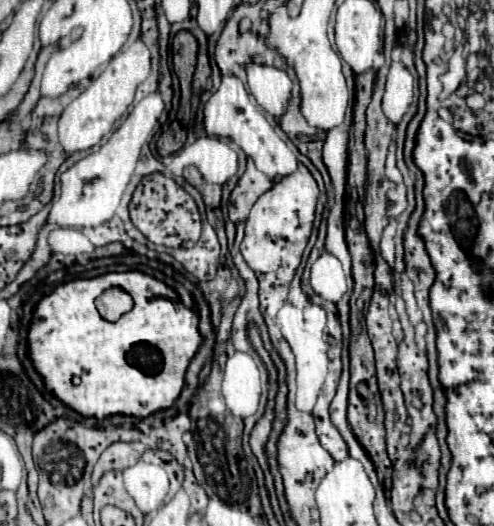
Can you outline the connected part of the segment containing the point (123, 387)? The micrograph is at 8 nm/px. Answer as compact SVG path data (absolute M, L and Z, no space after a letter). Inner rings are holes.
M106 273L94 279L76 279L56 287L48 297L44 297L34 311L34 319L30 325L30 357L34 361L36 371L44 377L44 383L54 395L82 413L84 417L106 419L108 415L134 415L148 417L156 411L168 409L180 395L184 387L184 375L188 363L198 353L202 345L202 335L198 331L198 315L184 307L178 293L166 283L140 273ZM110 287L120 287L132 293L134 307L124 313L116 323L108 323L100 317L94 299ZM74 375L80 375L80 383L72 381Z

